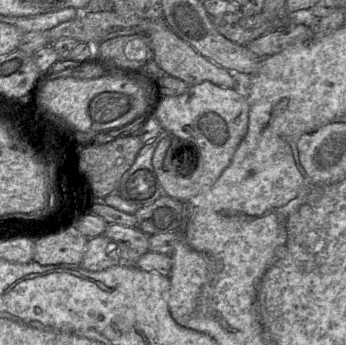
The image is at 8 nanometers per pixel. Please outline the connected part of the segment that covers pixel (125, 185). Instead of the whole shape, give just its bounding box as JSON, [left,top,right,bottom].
[116,130,174,206]

